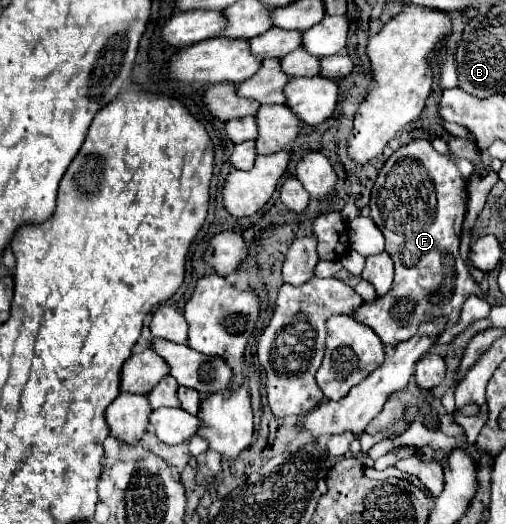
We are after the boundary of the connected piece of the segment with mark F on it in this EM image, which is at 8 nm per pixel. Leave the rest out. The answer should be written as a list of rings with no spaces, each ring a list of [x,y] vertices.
[[[414,139],[402,145],[378,171],[370,197],[370,217],[386,237],[386,251],[392,255],[396,275],[388,293],[374,301],[364,301],[352,317],[368,325],[384,345],[412,339],[420,323],[436,315],[448,317],[450,329],[458,323],[462,303],[470,295],[484,297],[458,253],[466,197],[466,181],[454,159],[440,155],[428,139]]]

